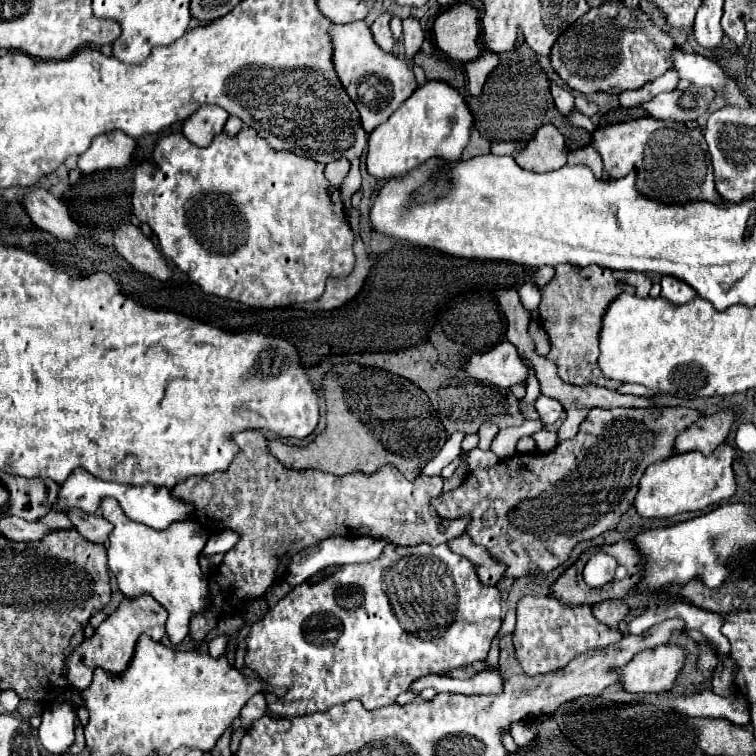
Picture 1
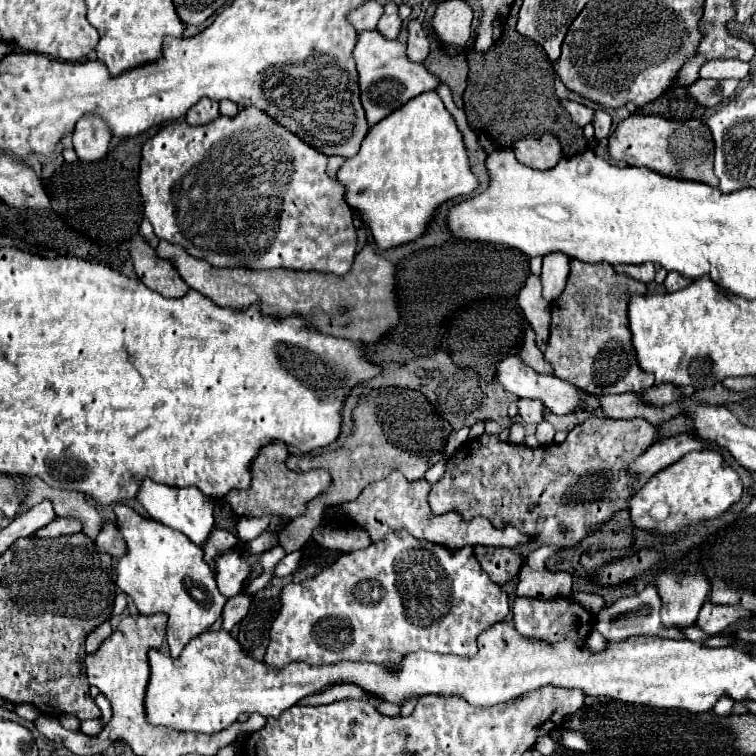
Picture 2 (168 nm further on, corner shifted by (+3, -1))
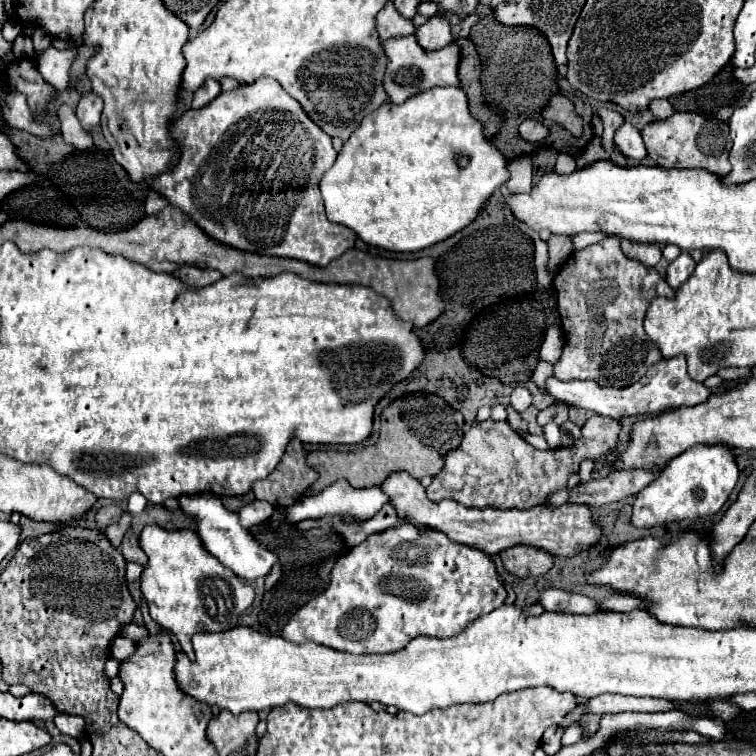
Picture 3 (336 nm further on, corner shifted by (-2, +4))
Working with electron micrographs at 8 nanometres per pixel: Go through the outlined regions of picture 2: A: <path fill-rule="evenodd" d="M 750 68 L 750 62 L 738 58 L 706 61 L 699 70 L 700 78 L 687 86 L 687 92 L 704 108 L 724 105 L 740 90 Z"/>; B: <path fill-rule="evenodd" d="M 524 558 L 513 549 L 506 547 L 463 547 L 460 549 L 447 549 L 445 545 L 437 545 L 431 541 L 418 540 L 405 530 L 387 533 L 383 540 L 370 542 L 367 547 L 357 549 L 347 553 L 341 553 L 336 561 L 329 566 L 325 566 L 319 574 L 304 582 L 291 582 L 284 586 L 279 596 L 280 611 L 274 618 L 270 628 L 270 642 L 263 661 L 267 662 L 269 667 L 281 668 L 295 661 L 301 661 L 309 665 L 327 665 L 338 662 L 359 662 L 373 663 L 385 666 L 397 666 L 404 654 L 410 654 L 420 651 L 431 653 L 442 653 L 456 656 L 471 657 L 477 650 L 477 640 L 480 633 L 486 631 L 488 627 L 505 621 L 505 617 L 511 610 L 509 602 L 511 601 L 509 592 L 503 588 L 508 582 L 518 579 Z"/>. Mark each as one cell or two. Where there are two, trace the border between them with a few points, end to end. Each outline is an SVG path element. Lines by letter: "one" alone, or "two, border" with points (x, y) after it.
A: two, border (700, 78), (722, 79), (732, 77), (741, 81)
B: two, border (473, 547), (473, 552), (481, 568), (502, 586)

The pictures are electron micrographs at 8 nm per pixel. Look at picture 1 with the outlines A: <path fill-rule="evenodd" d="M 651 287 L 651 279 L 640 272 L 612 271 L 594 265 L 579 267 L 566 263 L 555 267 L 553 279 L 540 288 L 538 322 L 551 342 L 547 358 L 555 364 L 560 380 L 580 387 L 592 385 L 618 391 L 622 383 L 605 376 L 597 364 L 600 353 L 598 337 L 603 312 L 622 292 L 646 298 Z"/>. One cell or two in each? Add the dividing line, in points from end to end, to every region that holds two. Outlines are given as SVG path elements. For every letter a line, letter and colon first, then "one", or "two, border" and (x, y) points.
A: two, border (612, 271), (611, 274), (617, 280), (628, 283), (633, 288), (633, 293)

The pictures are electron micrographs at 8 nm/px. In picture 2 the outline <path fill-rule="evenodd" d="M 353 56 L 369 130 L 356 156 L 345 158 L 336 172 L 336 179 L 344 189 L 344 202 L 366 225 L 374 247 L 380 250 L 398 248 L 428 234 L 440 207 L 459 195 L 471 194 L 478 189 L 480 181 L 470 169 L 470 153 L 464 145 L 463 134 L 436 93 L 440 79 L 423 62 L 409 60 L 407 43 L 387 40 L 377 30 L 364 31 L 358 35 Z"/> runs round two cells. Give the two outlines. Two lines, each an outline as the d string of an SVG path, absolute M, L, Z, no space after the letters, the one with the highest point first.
M377 30L359 33L353 56L357 64L361 102L368 126L376 125L414 97L436 90L441 84L440 79L433 75L423 62L409 60L407 43L398 39L387 40L387 37Z
M436 90L422 93L420 96L416 96L414 99L411 99L411 101L408 101L408 104L402 105L400 109L393 111L391 115L384 117L384 119L379 123L376 123L376 125L369 126L367 137L364 137L359 152L356 153L356 156L354 157L345 158L344 163L342 163L342 166L336 172L337 182L344 189L344 202L346 202L354 214L358 215L360 221L366 225L371 234L370 239L372 244L374 247L380 248L380 250L398 248L408 242L417 241L417 238L419 237L424 237L425 234L428 234L430 223L434 221L436 213L438 213L438 210L442 205L444 205L444 203L450 201L450 199L458 197L459 195L464 196L469 193L471 194L475 189L478 189L480 181L478 181L478 177L474 175L472 169L470 169L470 153L464 145L462 139L463 134L457 127L454 117L450 115L450 111L444 107L445 105L442 103L442 99L438 96Z

